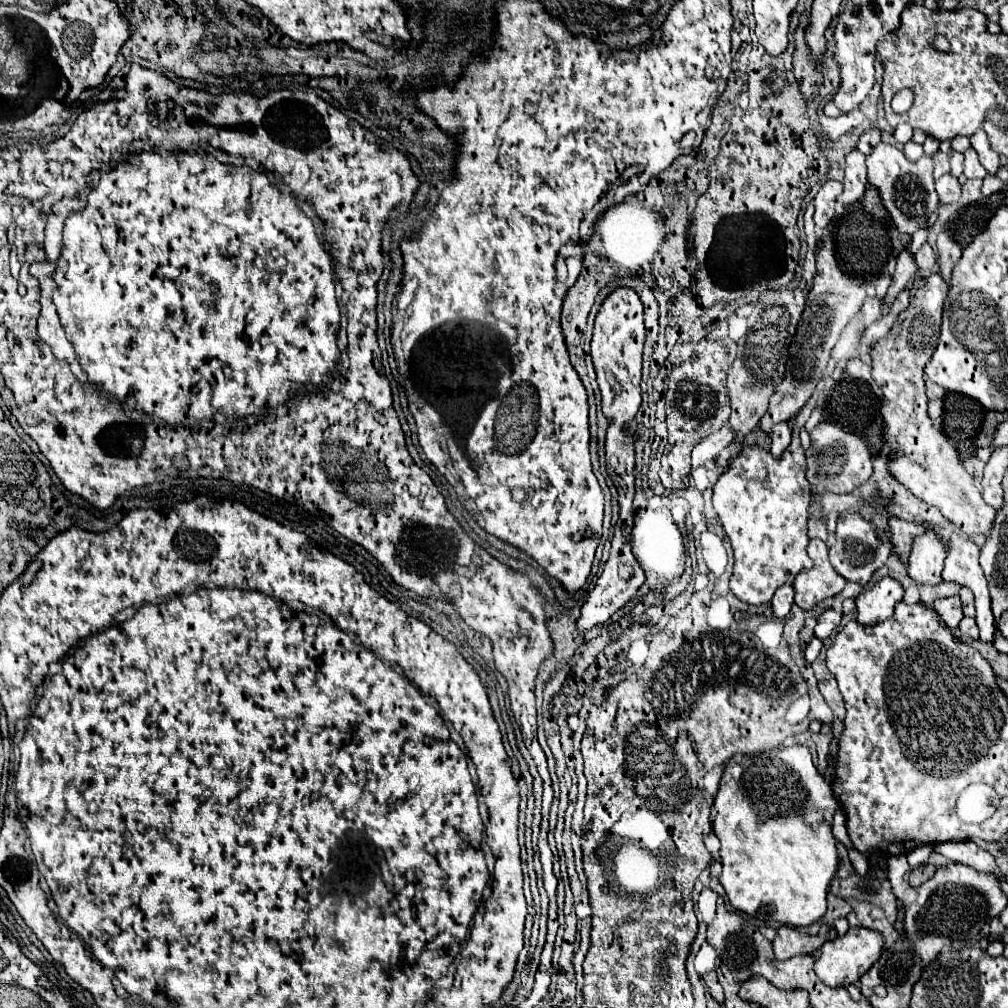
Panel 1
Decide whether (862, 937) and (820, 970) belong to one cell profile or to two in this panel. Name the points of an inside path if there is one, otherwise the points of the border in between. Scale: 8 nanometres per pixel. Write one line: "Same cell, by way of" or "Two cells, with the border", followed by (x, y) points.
Same cell, by way of (842, 952)

